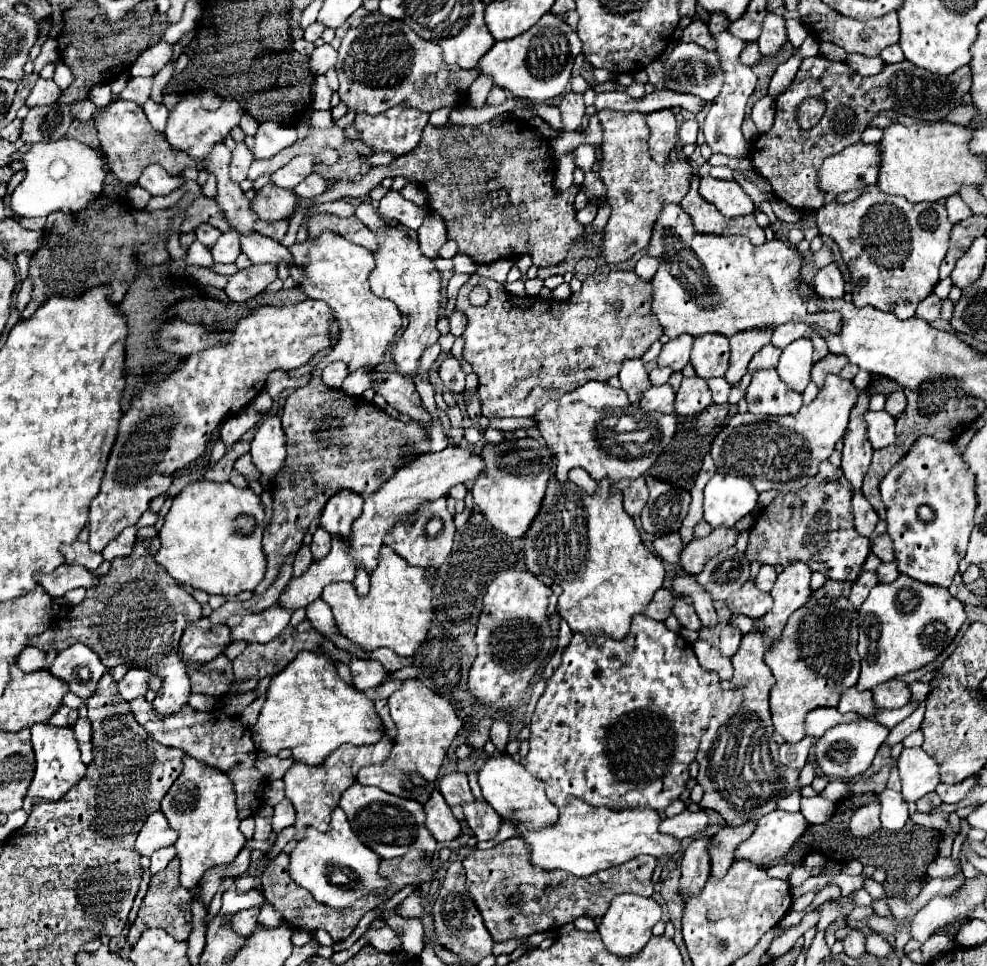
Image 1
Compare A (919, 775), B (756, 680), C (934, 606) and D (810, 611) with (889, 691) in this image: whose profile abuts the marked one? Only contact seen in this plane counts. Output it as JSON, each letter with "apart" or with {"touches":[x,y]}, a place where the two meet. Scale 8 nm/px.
{"A":"apart","B":"apart","C":{"touches":[883,682]},"D":"apart"}

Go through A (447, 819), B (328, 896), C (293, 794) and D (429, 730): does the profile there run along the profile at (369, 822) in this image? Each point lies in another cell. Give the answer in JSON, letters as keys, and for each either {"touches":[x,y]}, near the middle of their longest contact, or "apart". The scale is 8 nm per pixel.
{"A":{"touches":[425,825]},"B":{"touches":[357,836]},"C":{"touches":[343,791]},"D":{"touches":[389,792]}}

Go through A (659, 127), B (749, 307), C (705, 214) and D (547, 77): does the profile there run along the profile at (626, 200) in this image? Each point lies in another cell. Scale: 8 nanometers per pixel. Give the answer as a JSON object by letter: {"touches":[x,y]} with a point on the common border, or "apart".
{"A":{"touches":[648,143]},"B":{"touches":[655,219]},"C":{"touches":[688,189]},"D":"apart"}

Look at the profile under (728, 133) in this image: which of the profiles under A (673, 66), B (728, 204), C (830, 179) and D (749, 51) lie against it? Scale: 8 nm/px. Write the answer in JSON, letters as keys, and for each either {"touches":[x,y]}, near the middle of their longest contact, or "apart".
{"A":{"touches":[721,72]},"B":"apart","C":"apart","D":{"touches":[740,60]}}

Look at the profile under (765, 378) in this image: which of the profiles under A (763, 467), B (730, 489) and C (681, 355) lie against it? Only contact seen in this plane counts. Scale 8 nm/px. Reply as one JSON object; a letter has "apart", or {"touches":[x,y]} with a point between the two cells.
{"A":{"touches":[782,414]},"B":"apart","C":"apart"}

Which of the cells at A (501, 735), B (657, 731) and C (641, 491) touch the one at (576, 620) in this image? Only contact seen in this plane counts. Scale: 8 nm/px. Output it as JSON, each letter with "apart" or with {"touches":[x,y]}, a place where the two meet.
{"A":"apart","B":{"touches":[606,634]},"C":{"touches":[624,508]}}

